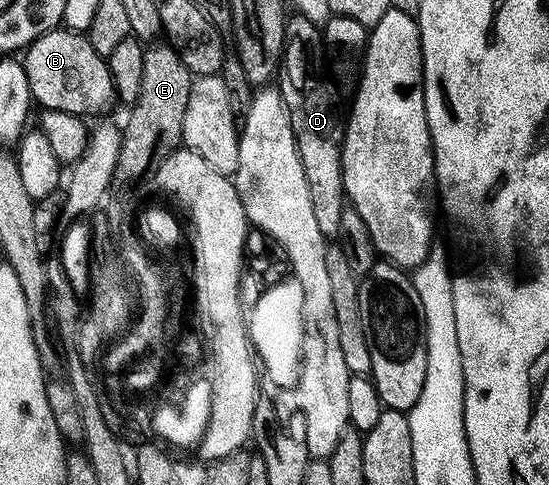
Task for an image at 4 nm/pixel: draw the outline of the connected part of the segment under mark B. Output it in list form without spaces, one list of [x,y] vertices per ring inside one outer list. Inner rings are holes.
[[[57,28],[38,36],[23,51],[26,80],[30,84],[33,103],[37,107],[81,116],[104,114],[117,101],[114,80],[105,58],[94,52],[87,33]]]

